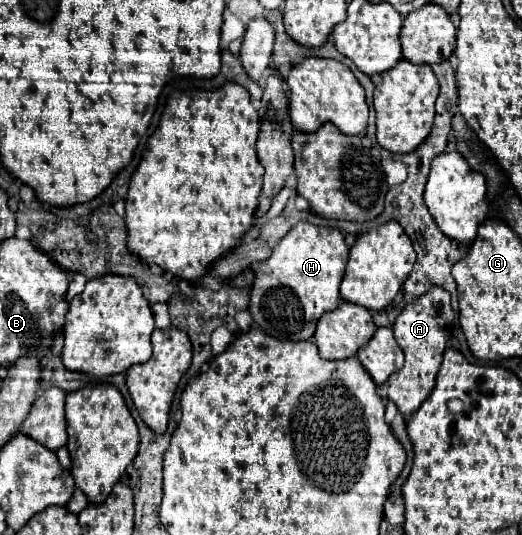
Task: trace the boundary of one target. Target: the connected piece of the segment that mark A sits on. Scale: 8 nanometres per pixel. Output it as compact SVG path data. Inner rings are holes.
M431 288L427 294L421 294L417 300L407 304L393 324L395 340L399 342L405 354L405 366L389 378L387 398L395 402L397 410L405 418L409 418L427 400L427 396L435 386L443 350L447 346L447 340L453 328L453 320L455 320L455 314L451 308L449 294L443 288Z

